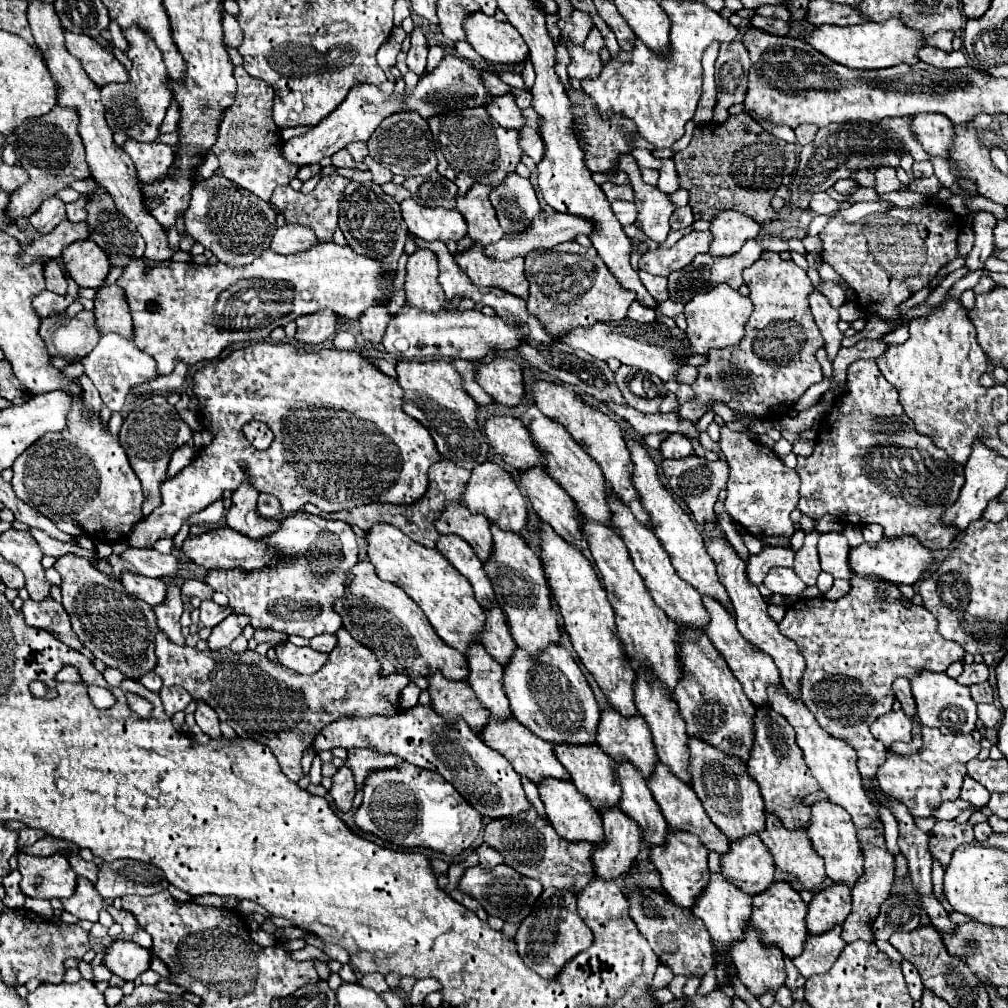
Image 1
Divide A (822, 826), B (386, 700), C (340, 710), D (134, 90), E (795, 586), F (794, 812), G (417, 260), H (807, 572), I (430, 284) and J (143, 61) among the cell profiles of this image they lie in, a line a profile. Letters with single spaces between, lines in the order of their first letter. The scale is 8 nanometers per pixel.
A
B C
D J
E
F
G I
H

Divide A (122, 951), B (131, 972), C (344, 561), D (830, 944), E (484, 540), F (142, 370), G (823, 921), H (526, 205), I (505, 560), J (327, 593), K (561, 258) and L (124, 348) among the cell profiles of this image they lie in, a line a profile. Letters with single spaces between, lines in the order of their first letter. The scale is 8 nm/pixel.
A B
C J
D
E
F L
G
H
I
K

